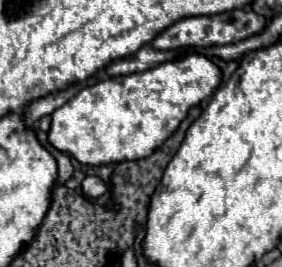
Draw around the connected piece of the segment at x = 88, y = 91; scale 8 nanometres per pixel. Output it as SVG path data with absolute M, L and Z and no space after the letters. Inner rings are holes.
M185 52L183 56L177 56L175 60L163 62L145 72L105 78L93 86L85 86L81 92L77 92L77 96L67 100L61 108L53 112L49 142L61 152L69 152L81 164L91 166L147 158L179 128L179 124L187 118L189 108L209 98L219 88L219 84L221 84L219 66L201 52Z

